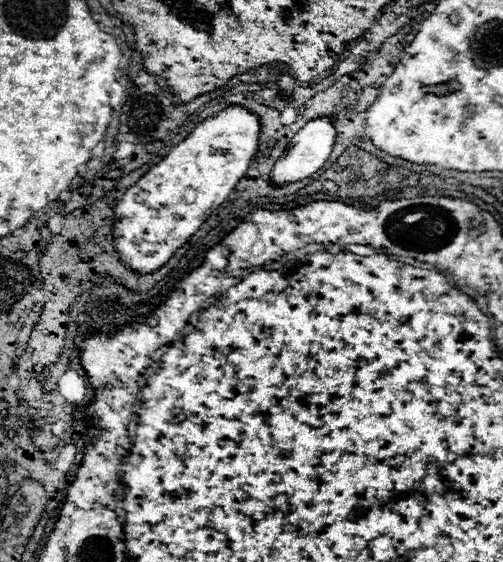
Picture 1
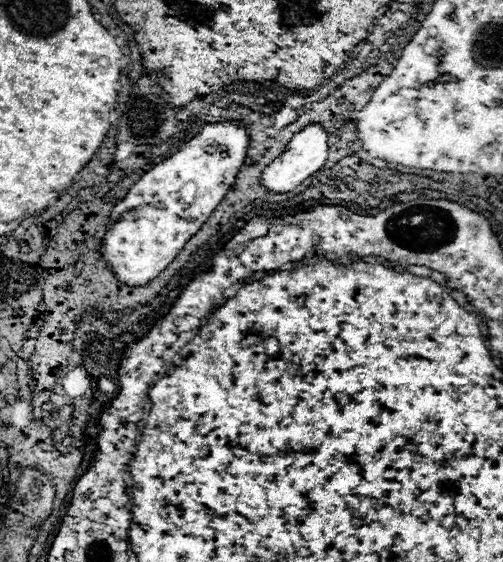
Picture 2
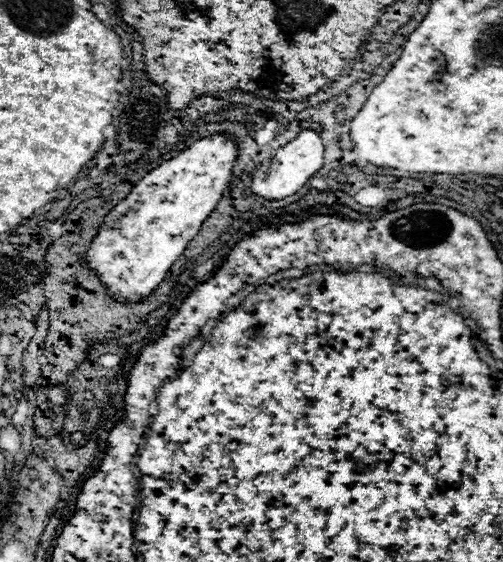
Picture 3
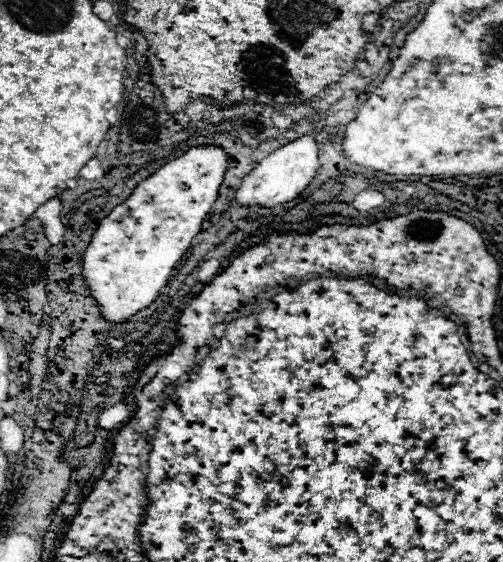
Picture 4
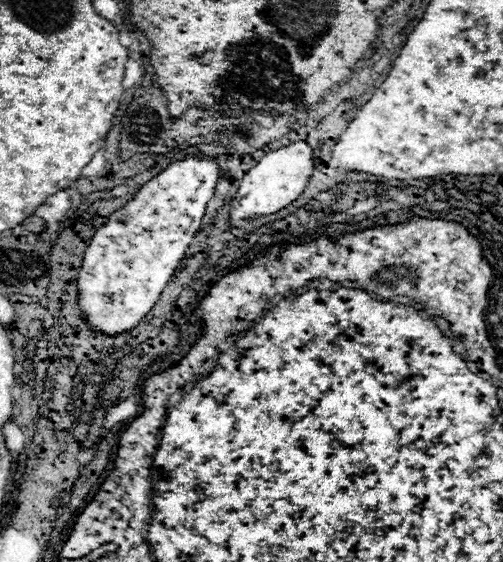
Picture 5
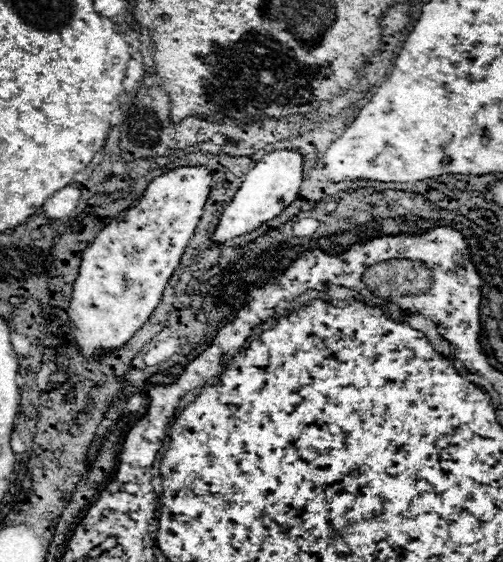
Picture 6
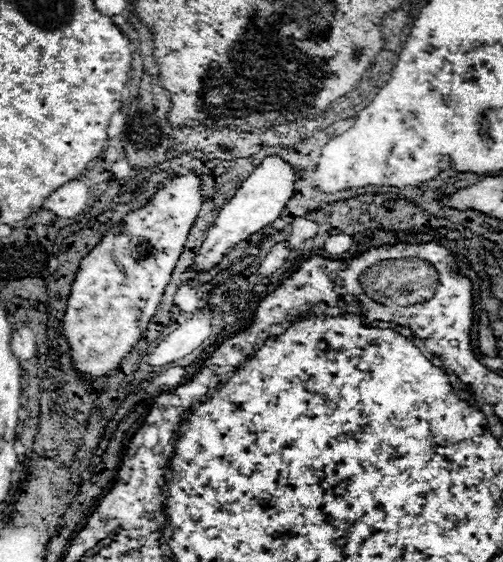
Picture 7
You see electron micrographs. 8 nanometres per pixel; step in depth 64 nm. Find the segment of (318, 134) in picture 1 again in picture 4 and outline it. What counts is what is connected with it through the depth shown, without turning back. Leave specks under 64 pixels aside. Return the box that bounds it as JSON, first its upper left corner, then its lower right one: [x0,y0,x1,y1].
[236,136,320,208]

